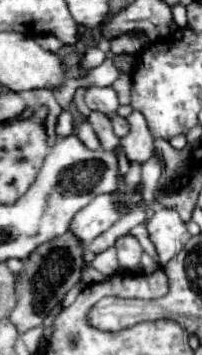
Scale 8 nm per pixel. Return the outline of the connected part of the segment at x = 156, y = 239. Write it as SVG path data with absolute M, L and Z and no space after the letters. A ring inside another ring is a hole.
M156 210L148 220L148 238L158 252L158 264L164 266L184 246L186 224L174 210Z

